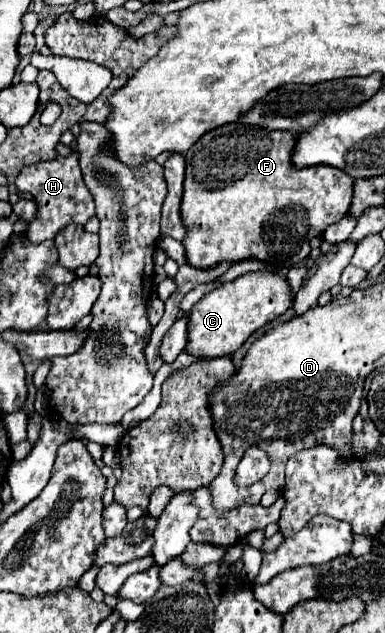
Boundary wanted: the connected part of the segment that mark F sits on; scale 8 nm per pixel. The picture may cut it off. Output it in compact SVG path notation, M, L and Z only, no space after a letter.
M229 123L229 127L217 127L217 131L209 131L209 135L205 135L205 139L201 139L201 143L195 143L189 151L187 151L187 171L185 171L185 193L183 193L183 203L181 203L181 217L187 225L187 239L183 241L185 251L187 251L187 261L193 267L213 267L215 263L221 261L243 261L249 257L267 261L277 265L279 269L289 269L299 265L311 251L309 241L313 237L321 237L323 231L337 223L337 219L345 217L351 201L353 201L353 179L349 179L349 175L345 175L345 171L337 171L337 167L325 167L325 165L317 165L317 167L293 167L293 163L289 163L289 159L293 157L293 141L297 137L289 131L269 131L257 125L243 125L243 123Z

